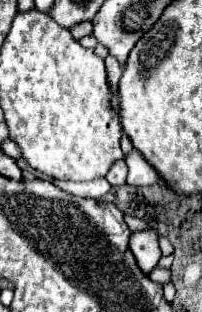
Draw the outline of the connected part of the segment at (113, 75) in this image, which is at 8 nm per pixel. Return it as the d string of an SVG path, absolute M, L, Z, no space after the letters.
M108 55L104 59L104 63L106 63L106 73L108 73L108 85L110 85L110 91L112 91L110 103L112 103L112 109L118 113L118 109L120 109L120 105L118 105L118 81L120 81L120 75L122 75L124 69L112 55Z

